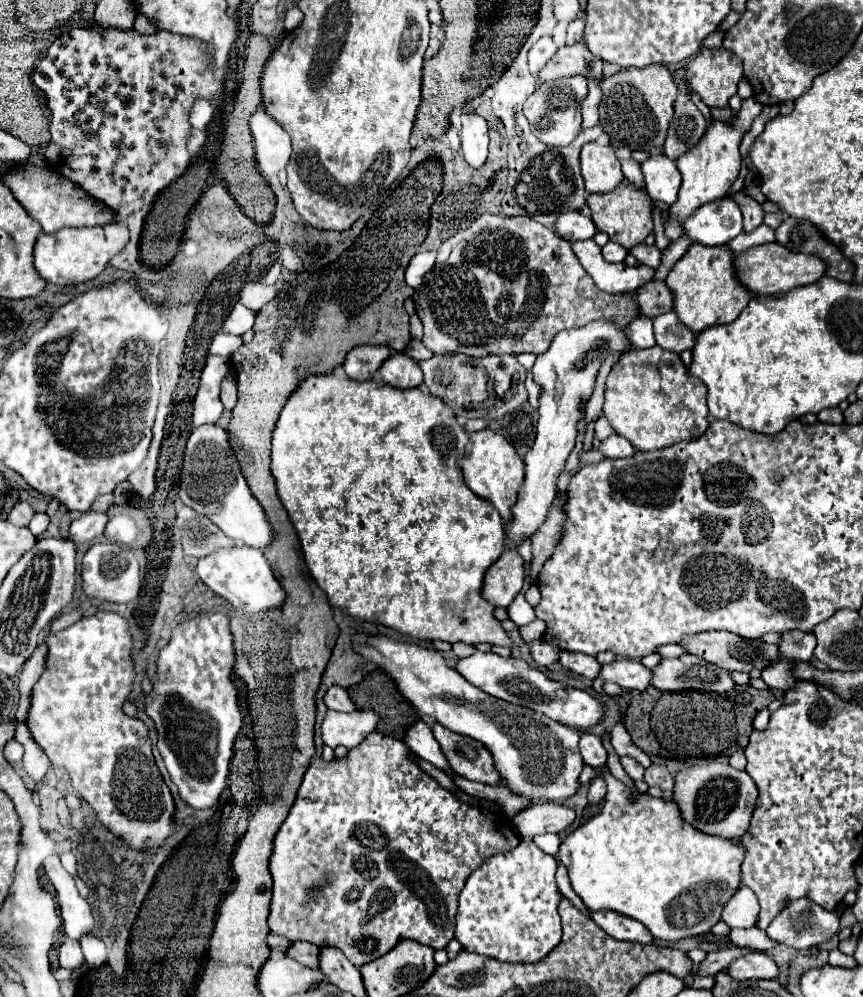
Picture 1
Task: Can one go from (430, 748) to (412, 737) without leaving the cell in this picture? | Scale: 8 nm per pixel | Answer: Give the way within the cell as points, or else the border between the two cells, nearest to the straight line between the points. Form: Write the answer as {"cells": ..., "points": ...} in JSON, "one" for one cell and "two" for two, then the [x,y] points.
{"cells":"one","points":[[412,741]]}

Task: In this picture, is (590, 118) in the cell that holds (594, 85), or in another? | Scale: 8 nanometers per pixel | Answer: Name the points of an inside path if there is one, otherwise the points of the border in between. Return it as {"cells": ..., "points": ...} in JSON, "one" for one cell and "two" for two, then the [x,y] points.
{"cells":"one","points":[[591,102]]}

